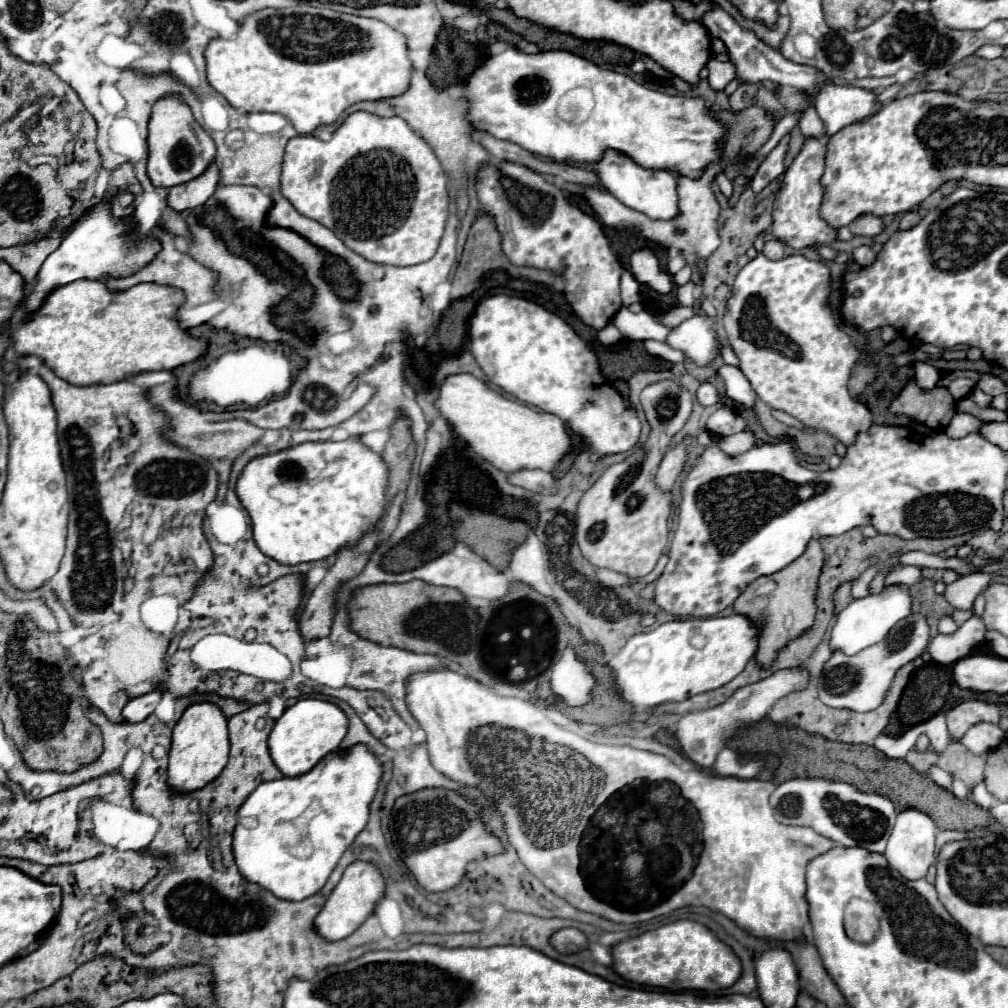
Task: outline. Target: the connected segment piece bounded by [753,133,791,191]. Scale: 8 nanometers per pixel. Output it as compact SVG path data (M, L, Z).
M787 133L787 135L777 143L777 147L765 157L765 161L759 165L759 169L757 169L755 177L753 177L753 187L755 187L755 191L763 191L773 179L777 179L777 177L785 171L783 161L785 161L785 155L787 155L787 151L789 151L789 139L791 139L791 135Z

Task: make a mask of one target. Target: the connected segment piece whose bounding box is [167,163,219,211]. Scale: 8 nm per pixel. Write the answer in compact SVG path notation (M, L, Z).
M211 163L199 177L171 187L167 203L175 211L195 209L195 207L203 205L215 193L217 183L219 183L219 169L215 163Z

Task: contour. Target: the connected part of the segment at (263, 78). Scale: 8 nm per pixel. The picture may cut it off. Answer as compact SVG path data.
M297 3L287 9L263 9L241 21L235 39L213 39L205 49L207 79L235 109L281 113L301 135L313 133L319 125L333 125L341 113L361 101L379 101L405 93L413 63L407 55L405 35L391 29L379 19L365 19L317 9Z

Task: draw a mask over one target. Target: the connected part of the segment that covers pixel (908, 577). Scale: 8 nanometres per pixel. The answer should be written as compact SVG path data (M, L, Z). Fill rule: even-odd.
M895 565L889 573L887 573L887 577L885 577L885 583L887 585L895 585L895 583L899 583L899 585L915 585L915 583L919 583L923 579L923 575L921 575L921 569L919 567L913 567L913 565Z

